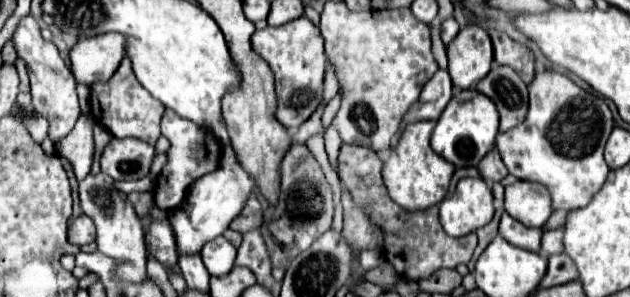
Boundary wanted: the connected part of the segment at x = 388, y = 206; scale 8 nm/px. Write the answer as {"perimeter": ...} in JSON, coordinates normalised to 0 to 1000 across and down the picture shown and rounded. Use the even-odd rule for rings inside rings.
{"perimeter":[[[543,485],[537,519],[537,593],[543,620],[552,633],[559,673],[581,714],[590,754],[597,754],[606,774],[613,862],[638,869],[629,889],[622,882],[629,923],[641,929],[641,943],[670,943],[686,929],[698,902],[724,902],[727,889],[743,889],[756,835],[756,788],[749,781],[733,801],[708,795],[708,781],[698,768],[695,747],[695,694],[663,714],[648,714],[635,700],[619,673],[603,572],[606,572],[606,545],[590,498]]]}

